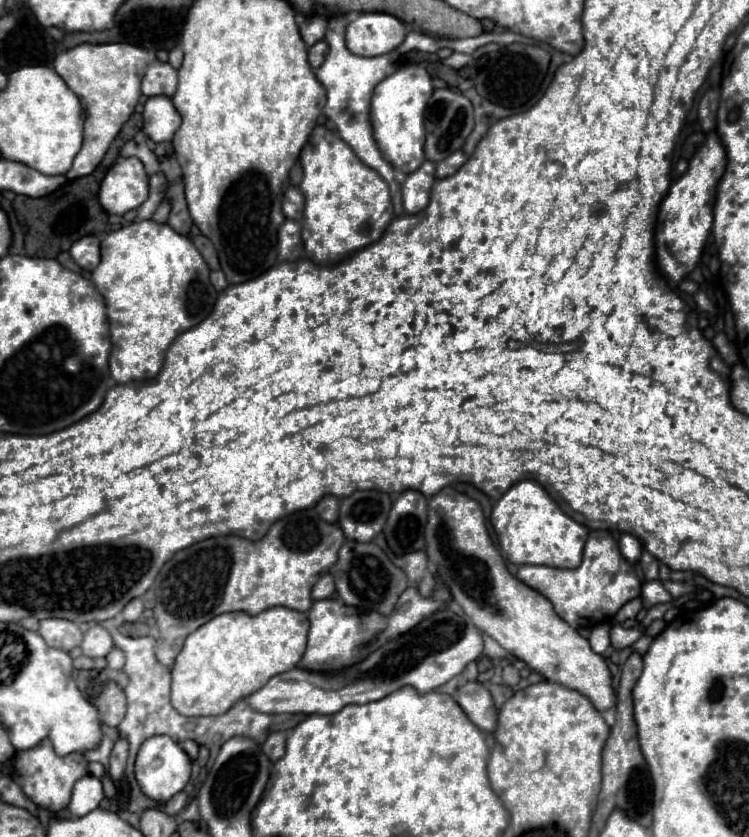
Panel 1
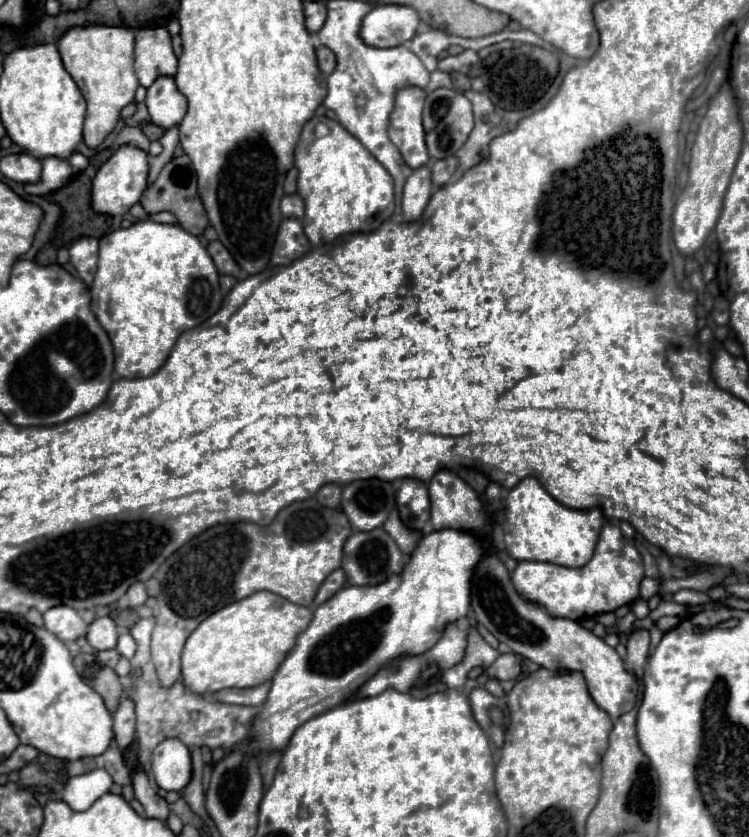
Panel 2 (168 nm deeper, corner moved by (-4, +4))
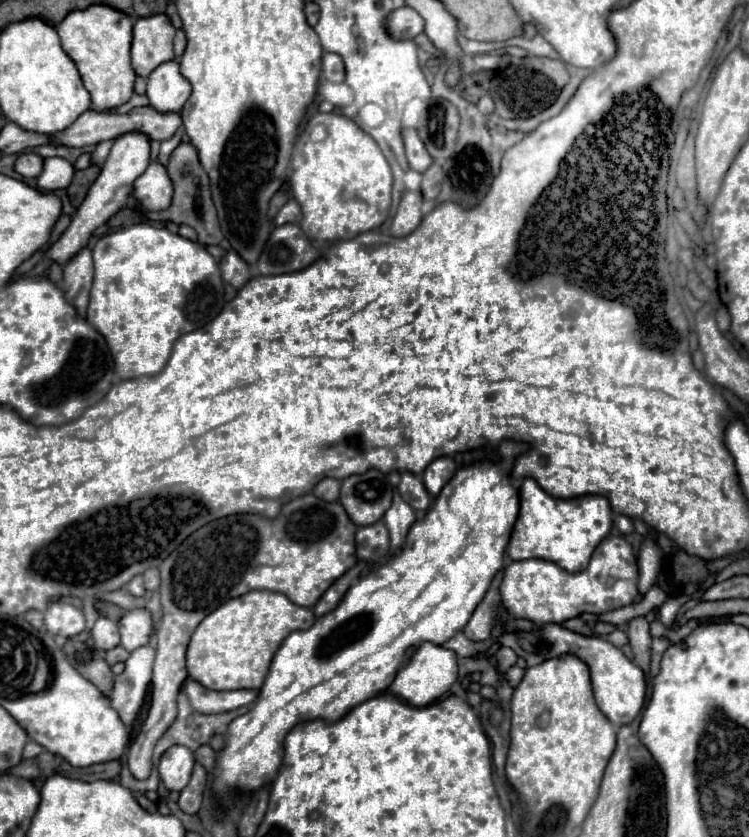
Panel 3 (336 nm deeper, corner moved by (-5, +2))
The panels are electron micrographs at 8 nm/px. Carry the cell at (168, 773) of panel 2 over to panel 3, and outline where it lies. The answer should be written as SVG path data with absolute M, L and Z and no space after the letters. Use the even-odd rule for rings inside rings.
M171 746L159 762L159 776L167 790L183 790L195 766L193 752L185 746Z

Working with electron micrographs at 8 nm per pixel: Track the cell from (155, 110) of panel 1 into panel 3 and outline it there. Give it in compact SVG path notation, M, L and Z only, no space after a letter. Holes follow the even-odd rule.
M169 60L167 64L159 64L147 78L147 98L149 104L159 112L181 112L183 104L187 102L187 96L191 96L191 84L187 84L187 78L179 72L179 62Z

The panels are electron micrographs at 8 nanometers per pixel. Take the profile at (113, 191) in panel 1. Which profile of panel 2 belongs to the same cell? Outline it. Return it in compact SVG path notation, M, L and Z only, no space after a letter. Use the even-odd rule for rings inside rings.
M120 146L98 170L92 182L92 208L102 214L126 214L136 202L140 202L148 186L148 154L136 146Z

